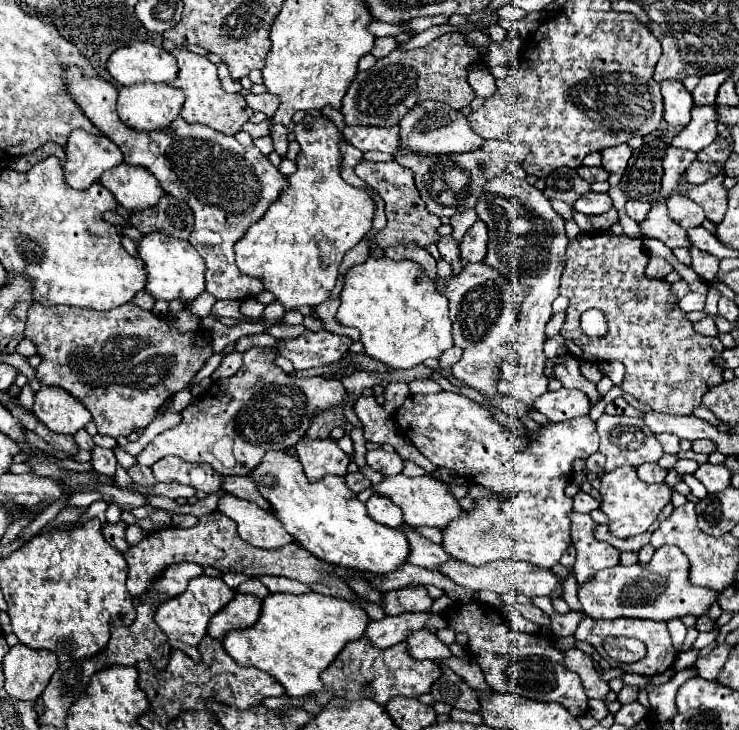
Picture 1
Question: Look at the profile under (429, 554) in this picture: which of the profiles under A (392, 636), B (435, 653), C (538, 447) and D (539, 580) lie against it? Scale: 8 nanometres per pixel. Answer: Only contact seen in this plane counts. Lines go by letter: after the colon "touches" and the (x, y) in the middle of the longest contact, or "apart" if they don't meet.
A: apart
B: apart
C: touches (446, 552)
D: touches (444, 563)

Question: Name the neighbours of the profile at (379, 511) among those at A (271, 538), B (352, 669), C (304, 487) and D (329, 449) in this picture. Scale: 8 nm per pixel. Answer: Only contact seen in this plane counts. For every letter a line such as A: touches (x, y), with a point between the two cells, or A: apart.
A: apart
B: apart
C: touches (376, 521)
D: apart

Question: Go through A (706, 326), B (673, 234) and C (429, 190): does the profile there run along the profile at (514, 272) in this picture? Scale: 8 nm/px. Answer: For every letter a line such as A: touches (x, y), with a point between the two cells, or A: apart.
A: apart
B: apart
C: touches (483, 188)

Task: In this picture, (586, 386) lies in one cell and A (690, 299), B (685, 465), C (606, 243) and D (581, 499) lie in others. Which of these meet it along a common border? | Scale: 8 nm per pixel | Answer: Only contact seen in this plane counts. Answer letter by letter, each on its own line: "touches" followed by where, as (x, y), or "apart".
A: apart
B: apart
C: touches (574, 357)
D: apart

